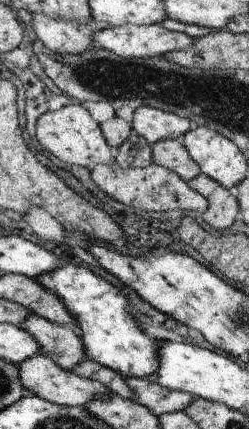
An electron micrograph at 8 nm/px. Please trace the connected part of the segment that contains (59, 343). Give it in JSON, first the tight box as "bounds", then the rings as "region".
{"bounds":[20,313,87,371],"region":[[[33,313],[21,322],[20,328],[37,340],[43,355],[53,358],[64,370],[72,371],[79,362],[87,359],[85,346],[73,326],[61,326]]]}

